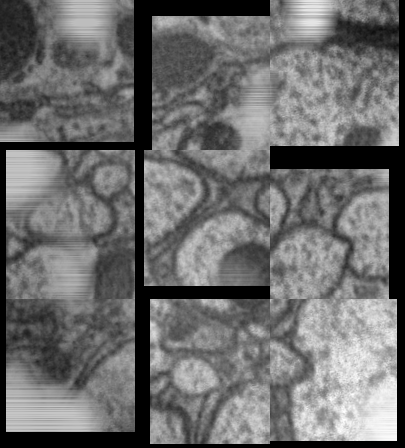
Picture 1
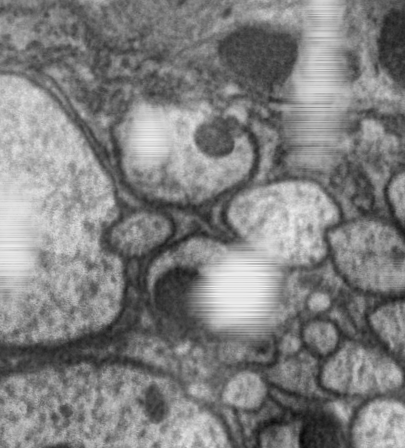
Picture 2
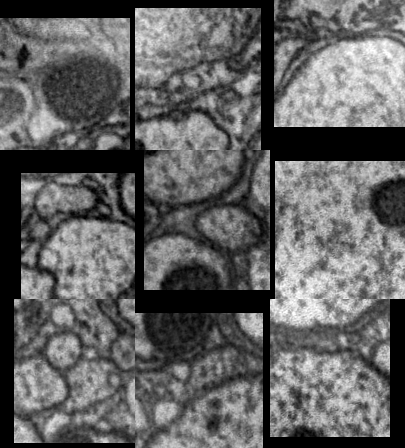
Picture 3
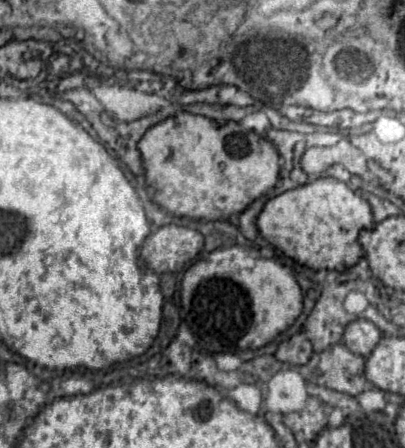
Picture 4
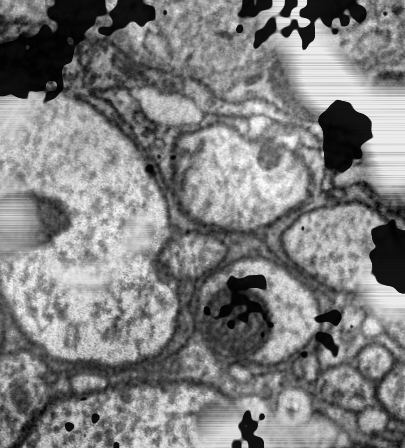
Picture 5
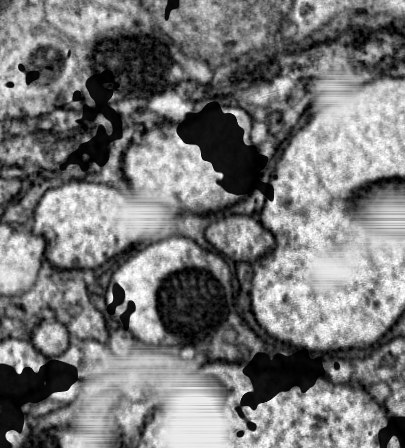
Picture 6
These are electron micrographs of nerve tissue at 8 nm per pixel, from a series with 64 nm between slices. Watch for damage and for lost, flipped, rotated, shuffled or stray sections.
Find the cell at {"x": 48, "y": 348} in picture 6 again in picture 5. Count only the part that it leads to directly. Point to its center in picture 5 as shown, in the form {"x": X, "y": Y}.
{"x": 374, "y": 362}

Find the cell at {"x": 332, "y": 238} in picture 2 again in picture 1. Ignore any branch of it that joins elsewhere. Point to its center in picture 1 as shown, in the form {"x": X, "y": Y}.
{"x": 307, "y": 262}

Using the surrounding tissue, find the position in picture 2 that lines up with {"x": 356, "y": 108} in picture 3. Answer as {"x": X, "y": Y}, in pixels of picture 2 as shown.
{"x": 0, "y": 143}

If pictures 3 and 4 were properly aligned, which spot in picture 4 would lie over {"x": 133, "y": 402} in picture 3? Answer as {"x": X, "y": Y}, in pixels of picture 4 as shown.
{"x": 300, "y": 397}

